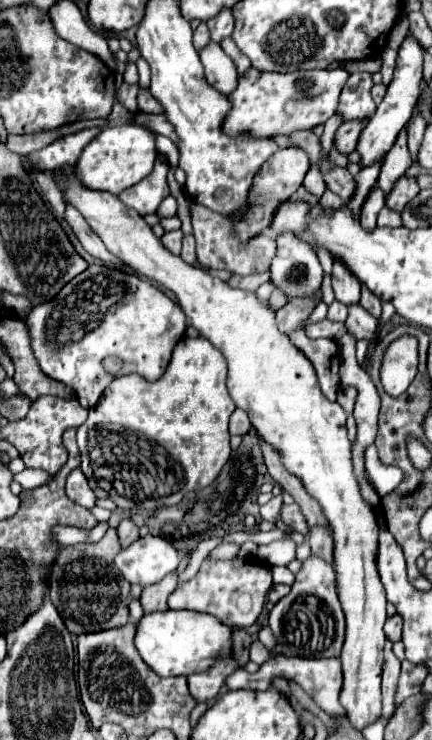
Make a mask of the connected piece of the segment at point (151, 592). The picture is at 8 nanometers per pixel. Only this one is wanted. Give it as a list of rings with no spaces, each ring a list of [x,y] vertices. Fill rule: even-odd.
[[[170,573],[168,577],[164,577],[162,581],[150,585],[150,587],[144,587],[142,597],[140,597],[144,613],[166,611],[168,609],[166,601],[174,589],[176,589],[176,573]]]

